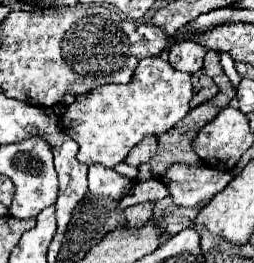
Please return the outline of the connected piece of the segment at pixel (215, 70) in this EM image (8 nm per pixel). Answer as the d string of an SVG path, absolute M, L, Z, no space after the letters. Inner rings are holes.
M208 50L206 58L204 58L204 70L206 70L206 74L210 74L210 78L214 78L214 82L218 84L218 88L220 88L218 96L214 96L210 102L204 102L202 106L196 106L194 110L190 110L190 114L186 114L186 118L182 118L176 126L172 126L172 130L170 130L170 132L166 132L166 134L162 134L162 136L158 136L158 152L156 152L156 156L154 156L150 162L146 162L146 164L142 164L142 166L138 168L136 182L146 182L146 180L150 180L150 178L162 180L162 178L164 178L164 174L166 174L166 170L168 170L170 166L174 166L174 164L204 166L204 160L200 160L200 158L198 158L198 154L196 154L196 152L194 152L194 148L192 148L192 142L196 140L196 136L198 136L200 128L202 128L202 126L206 126L206 124L208 124L208 122L210 122L210 120L212 120L212 118L214 118L222 108L226 108L226 106L228 106L228 102L236 96L234 86L230 84L228 76L224 74L224 70L222 70L222 66L220 66L218 52Z

